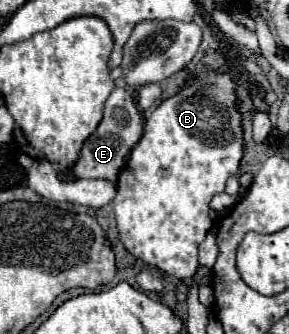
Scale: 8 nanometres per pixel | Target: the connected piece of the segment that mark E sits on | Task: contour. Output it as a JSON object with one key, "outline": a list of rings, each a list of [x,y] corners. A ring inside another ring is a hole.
{"outline":[[[114,88],[110,98],[104,104],[104,116],[98,128],[82,144],[80,156],[70,168],[70,172],[76,178],[104,178],[104,180],[116,182],[116,176],[120,174],[120,168],[124,168],[124,160],[128,158],[128,152],[136,146],[136,140],[140,140],[142,136],[142,126],[144,126],[144,120],[136,108],[132,94],[124,88]]]}

